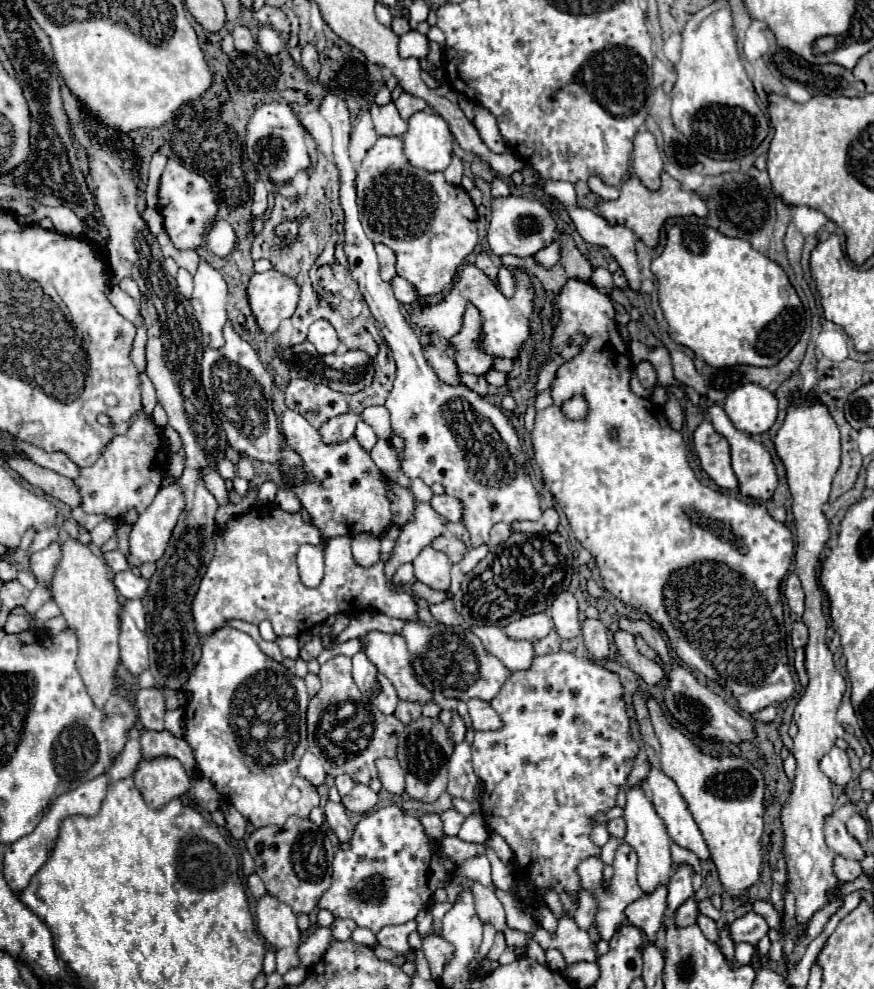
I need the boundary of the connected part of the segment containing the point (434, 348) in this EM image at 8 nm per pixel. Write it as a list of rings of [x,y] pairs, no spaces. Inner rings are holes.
[[[432,344],[432,346],[424,348],[424,356],[442,382],[452,384],[452,386],[460,384],[460,372],[458,372],[454,356],[448,348],[444,348],[442,344]]]

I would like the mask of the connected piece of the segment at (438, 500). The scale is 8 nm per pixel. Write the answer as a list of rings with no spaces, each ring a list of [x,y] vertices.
[[[434,496],[432,498],[432,508],[438,510],[448,522],[460,522],[462,520],[462,514],[464,514],[464,506],[460,506],[460,500],[458,498],[452,498],[452,496]]]

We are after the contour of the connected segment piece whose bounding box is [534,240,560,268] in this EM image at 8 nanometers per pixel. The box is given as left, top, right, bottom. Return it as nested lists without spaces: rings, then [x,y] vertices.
[[[554,240],[548,248],[544,248],[544,250],[540,250],[536,256],[536,262],[540,262],[544,268],[550,268],[550,266],[554,266],[556,262],[558,262],[558,258],[560,258],[560,246],[558,246],[558,242]]]

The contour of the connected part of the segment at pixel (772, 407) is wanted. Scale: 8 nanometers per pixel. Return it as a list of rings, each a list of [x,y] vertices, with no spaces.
[[[744,384],[728,394],[724,412],[738,430],[754,436],[772,428],[778,414],[778,402],[770,390],[756,384]]]

